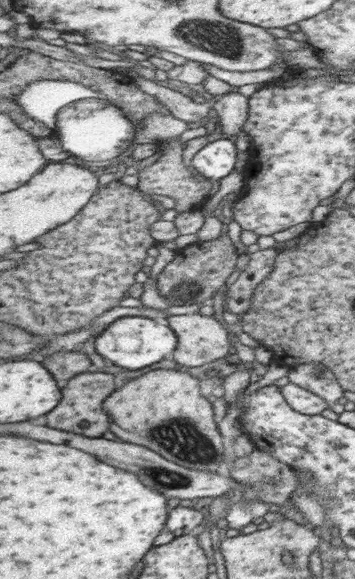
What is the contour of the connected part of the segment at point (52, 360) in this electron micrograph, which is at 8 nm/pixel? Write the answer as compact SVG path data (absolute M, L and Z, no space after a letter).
M78 349L47 354L44 360L46 368L56 376L60 388L64 388L70 378L74 378L80 372L86 372L92 366L90 358Z

